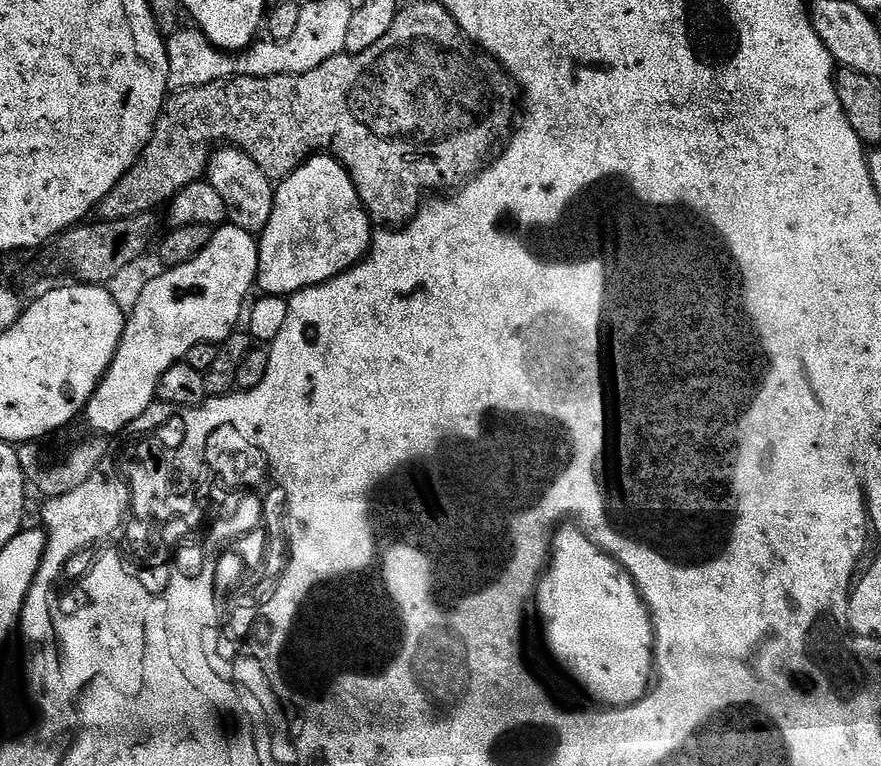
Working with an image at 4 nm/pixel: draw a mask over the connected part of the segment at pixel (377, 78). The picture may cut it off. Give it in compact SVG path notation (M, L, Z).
M443 3L408 4L405 8L403 5L397 11L388 33L378 42L374 42L374 46L370 46L370 50L365 52L335 56L326 62L322 62L322 66L318 66L301 76L228 76L224 80L210 82L201 88L185 88L183 92L173 95L165 103L154 134L148 145L142 150L140 157L137 158L136 165L116 183L114 190L110 190L108 197L101 202L98 209L99 219L104 222L109 220L133 220L136 216L151 213L153 211L151 208L156 208L159 204L166 203L167 200L175 201L181 191L193 187L205 175L204 152L202 149L196 148L196 144L216 144L219 140L225 140L223 142L225 145L239 148L243 155L254 158L254 162L258 162L258 166L262 166L262 170L273 182L283 180L285 176L290 175L292 171L300 167L304 161L311 160L313 156L327 154L339 160L344 169L352 175L352 181L356 184L359 203L364 203L365 210L380 223L380 226L407 225L421 207L422 199L420 200L420 195L423 192L428 192L431 188L452 188L456 183L459 185L461 182L475 177L481 165L489 159L488 151L495 146L500 132L504 132L508 128L503 114L496 109L496 95L507 90L508 80L510 81L510 76L504 65L499 60L489 56L487 52L474 46L473 41L465 36L458 26L458 22L452 17L452 13L444 7Z

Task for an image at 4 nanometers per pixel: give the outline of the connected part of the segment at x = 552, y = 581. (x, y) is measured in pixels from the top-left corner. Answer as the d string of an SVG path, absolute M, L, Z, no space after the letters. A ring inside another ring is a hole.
M580 540L570 541L561 550L556 568L549 567L543 573L534 593L534 604L540 607L549 646L556 651L557 658L576 675L577 682L600 703L597 705L609 709L627 708L648 695L654 680L652 618L631 574L624 571L624 565L612 559L596 544Z

